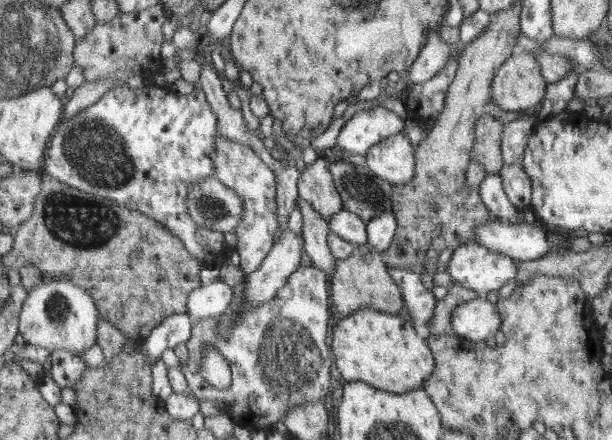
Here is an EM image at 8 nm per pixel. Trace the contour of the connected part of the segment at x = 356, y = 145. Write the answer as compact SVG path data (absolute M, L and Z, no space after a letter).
M374 107L355 113L340 129L336 145L346 152L365 156L375 144L381 143L391 136L396 136L403 130L404 119L400 118L400 114L385 107Z

